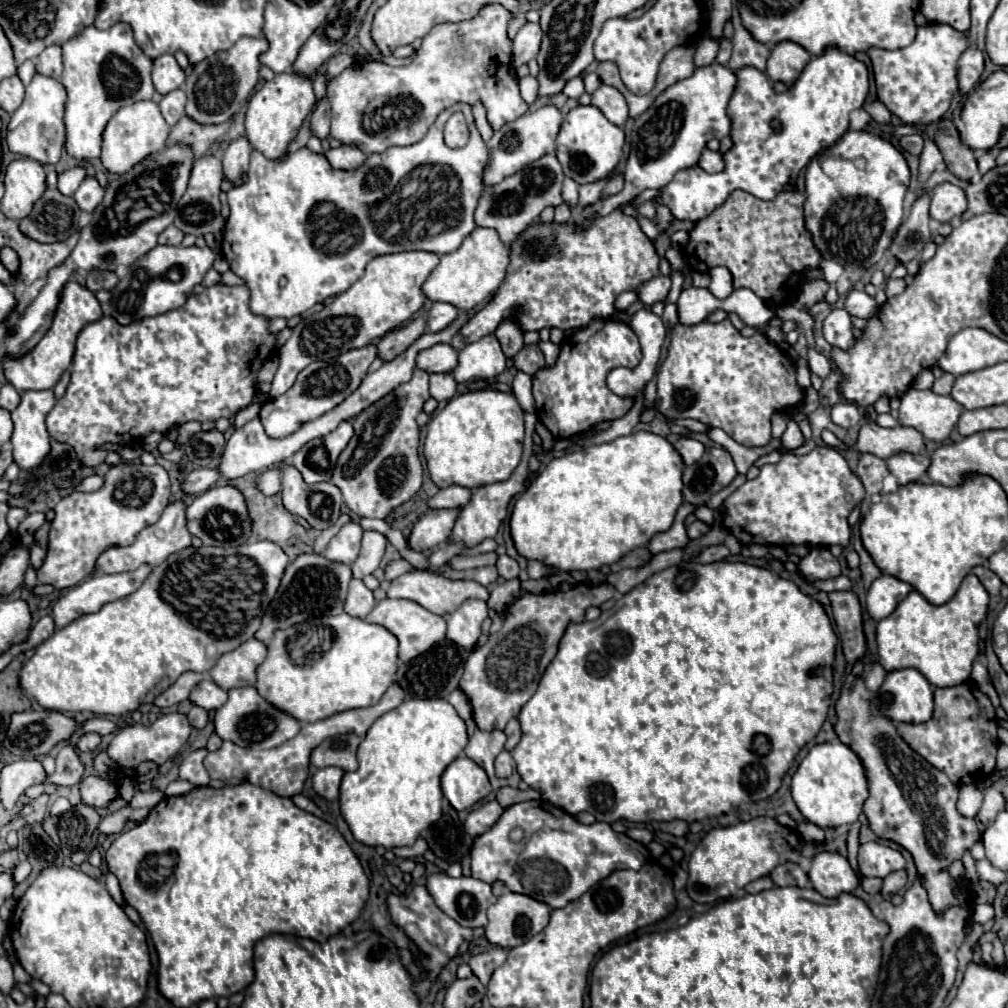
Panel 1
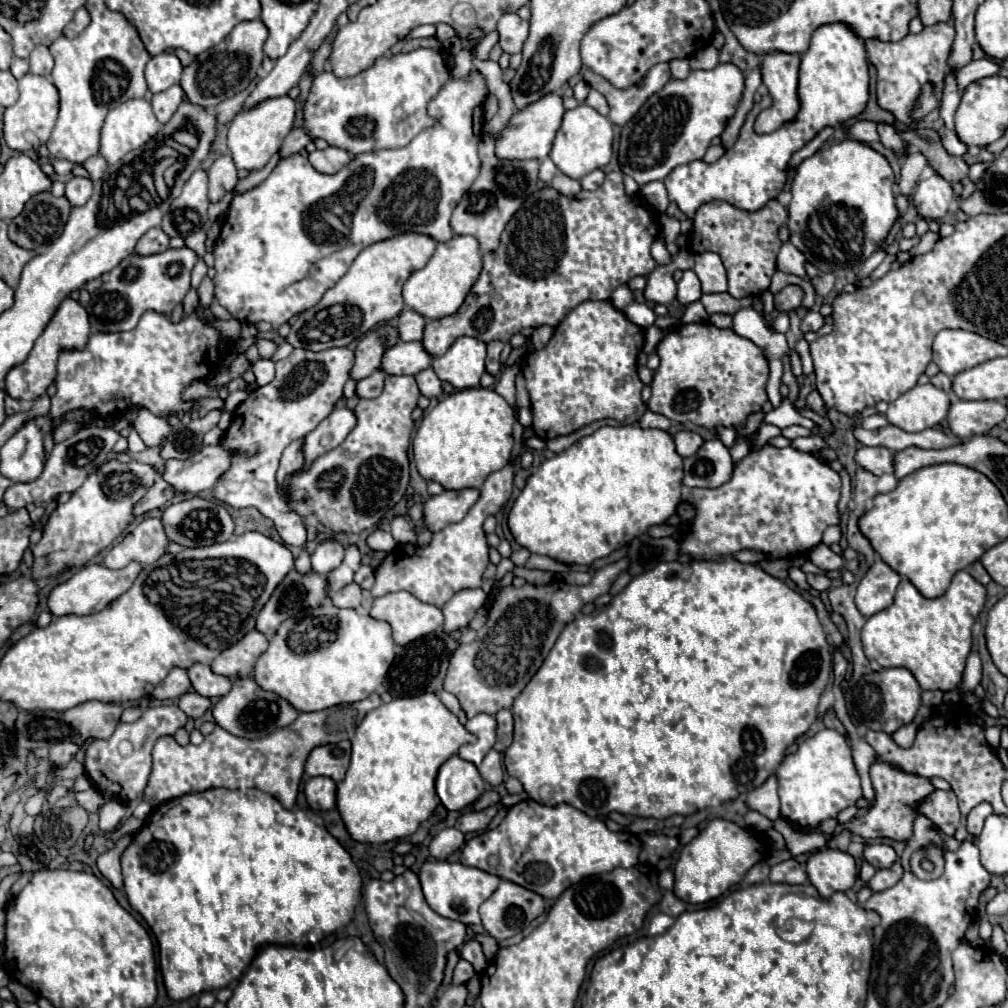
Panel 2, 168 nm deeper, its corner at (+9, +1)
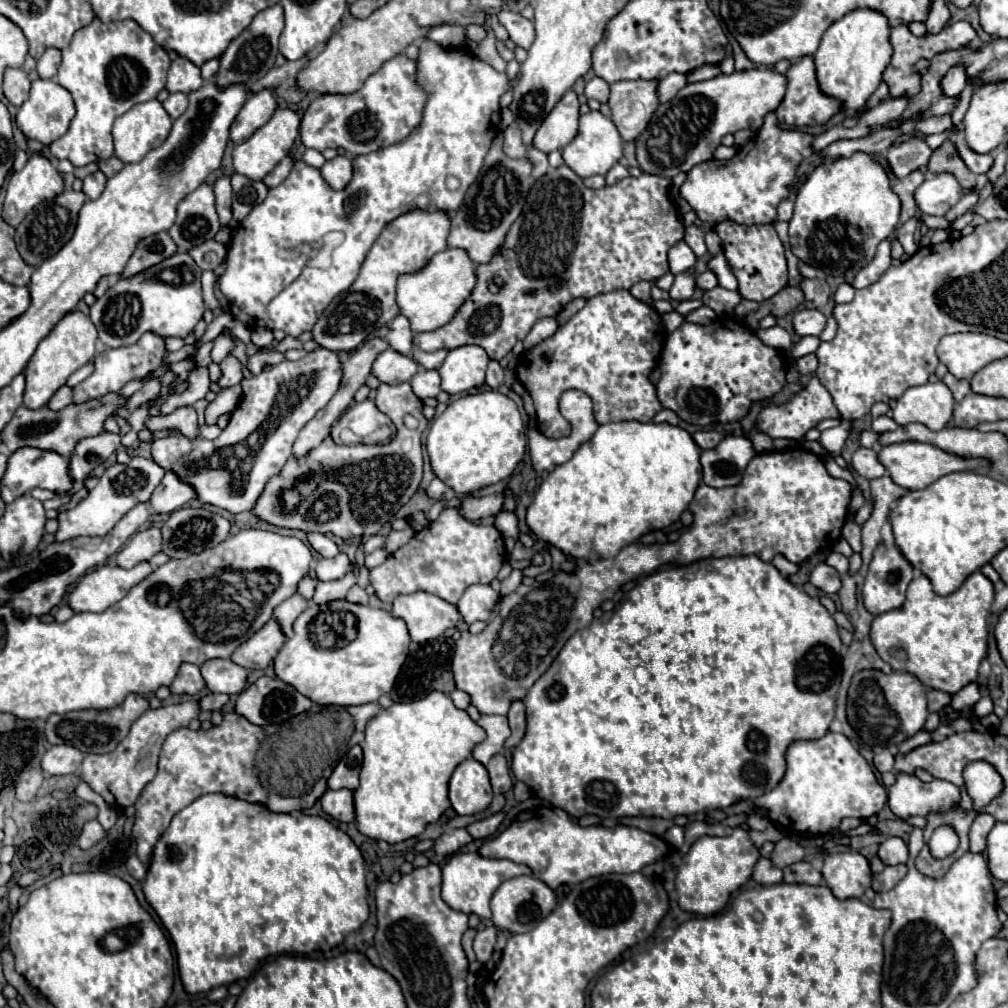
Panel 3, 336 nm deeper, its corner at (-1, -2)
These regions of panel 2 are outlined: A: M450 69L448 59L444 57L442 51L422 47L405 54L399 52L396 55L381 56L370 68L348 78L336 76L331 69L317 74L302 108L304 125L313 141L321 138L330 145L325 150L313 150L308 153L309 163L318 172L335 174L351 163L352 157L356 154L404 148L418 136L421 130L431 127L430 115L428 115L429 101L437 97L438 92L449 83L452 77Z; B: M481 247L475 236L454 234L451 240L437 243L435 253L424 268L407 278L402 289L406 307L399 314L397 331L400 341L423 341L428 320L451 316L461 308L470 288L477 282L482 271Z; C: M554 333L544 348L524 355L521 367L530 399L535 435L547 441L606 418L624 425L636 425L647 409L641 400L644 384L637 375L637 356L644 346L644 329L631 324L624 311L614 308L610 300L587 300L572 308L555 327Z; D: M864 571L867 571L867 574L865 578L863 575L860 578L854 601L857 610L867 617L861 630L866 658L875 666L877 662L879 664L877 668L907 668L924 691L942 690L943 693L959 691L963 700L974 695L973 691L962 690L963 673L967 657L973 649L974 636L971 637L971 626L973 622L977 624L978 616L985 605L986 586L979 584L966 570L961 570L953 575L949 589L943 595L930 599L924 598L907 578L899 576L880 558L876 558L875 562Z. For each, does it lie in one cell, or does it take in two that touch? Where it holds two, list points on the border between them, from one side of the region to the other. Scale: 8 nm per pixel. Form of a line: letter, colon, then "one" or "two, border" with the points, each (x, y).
A: two, border (330, 145), (342, 147), (353, 155)
B: two, border (406, 307), (410, 307), (427, 321)
C: one
D: two, border (902, 578), (896, 586), (892, 602), (886, 608), (873, 613), (867, 618)

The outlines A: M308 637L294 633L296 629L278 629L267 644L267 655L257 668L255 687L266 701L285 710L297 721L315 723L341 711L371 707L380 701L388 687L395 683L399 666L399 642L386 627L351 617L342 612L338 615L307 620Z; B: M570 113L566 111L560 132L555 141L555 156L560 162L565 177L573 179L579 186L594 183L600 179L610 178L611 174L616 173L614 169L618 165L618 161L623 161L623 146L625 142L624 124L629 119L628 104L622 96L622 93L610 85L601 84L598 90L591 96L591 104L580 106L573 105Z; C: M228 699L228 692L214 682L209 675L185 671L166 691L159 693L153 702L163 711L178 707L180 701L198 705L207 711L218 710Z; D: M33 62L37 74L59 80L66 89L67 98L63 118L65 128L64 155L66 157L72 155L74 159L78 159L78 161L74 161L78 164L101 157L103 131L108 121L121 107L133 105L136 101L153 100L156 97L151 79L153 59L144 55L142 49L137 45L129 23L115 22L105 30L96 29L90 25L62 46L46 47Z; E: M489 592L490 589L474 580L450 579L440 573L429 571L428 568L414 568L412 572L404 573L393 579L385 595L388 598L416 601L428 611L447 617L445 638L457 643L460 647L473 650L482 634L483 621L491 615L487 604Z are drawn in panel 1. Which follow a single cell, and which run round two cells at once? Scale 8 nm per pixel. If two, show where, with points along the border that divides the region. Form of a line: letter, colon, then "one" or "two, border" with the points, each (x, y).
A: one
B: two, border (590, 104), (593, 104), (608, 119), (622, 128)
C: two, border (206, 676), (191, 690), (188, 695), (188, 701)
D: two, border (61, 46), (62, 72), (59, 79)
E: two, border (486, 600), (466, 598), (447, 617)

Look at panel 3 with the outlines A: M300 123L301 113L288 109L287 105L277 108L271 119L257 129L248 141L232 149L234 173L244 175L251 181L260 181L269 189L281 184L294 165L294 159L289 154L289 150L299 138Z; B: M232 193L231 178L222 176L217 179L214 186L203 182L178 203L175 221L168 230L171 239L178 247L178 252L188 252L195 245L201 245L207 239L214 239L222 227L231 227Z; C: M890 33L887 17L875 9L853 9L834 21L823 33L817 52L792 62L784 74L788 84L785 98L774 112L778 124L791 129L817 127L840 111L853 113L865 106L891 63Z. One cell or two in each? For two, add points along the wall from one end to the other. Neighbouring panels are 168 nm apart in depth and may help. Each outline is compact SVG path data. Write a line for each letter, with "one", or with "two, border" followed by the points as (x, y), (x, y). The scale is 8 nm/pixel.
A: two, border (288, 154), (274, 167), (262, 181)
B: two, border (213, 186), (215, 209), (221, 227)
C: two, border (812, 56), (818, 85), (827, 94), (838, 98), (843, 103), (844, 109)

